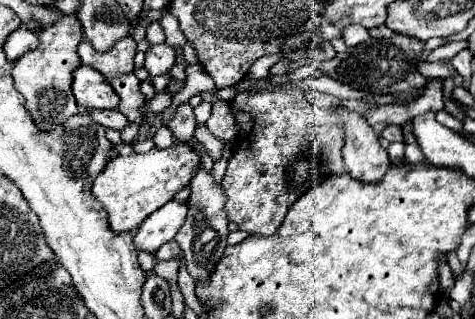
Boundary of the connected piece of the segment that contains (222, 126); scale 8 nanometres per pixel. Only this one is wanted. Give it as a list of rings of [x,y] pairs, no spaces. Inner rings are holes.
[[[202,92],[200,96],[203,100],[213,105],[212,115],[209,117],[206,126],[219,141],[223,141],[223,145],[231,143],[237,137],[237,127],[235,127],[235,117],[229,111],[227,101],[219,99],[216,95],[209,92]]]

